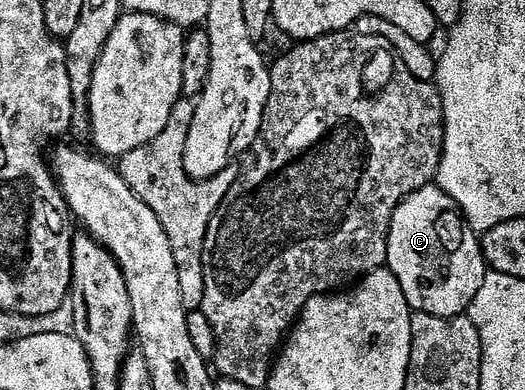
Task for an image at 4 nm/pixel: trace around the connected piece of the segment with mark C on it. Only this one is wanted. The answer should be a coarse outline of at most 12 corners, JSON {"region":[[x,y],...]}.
{"region":[[435,183],[393,211],[386,268],[415,313],[466,314],[489,272]]}

